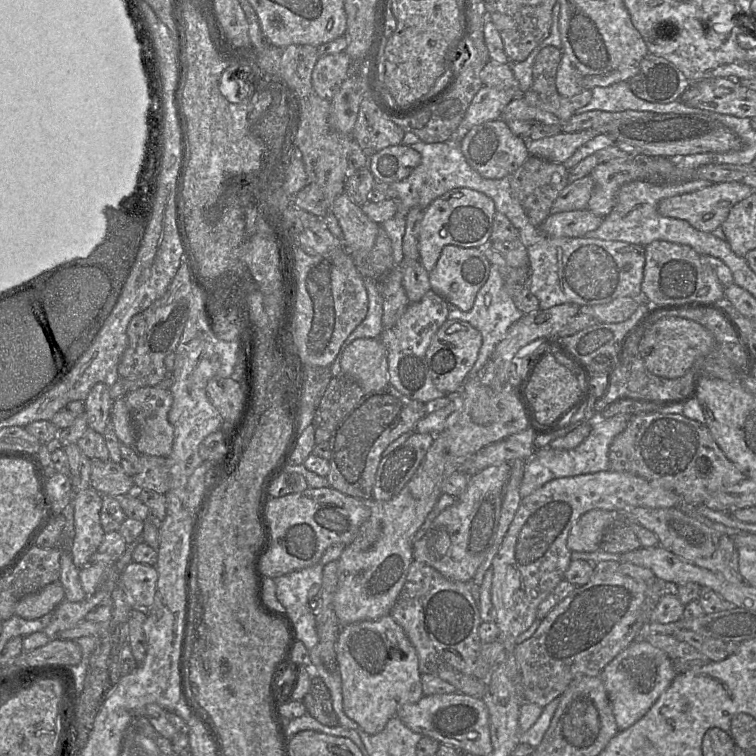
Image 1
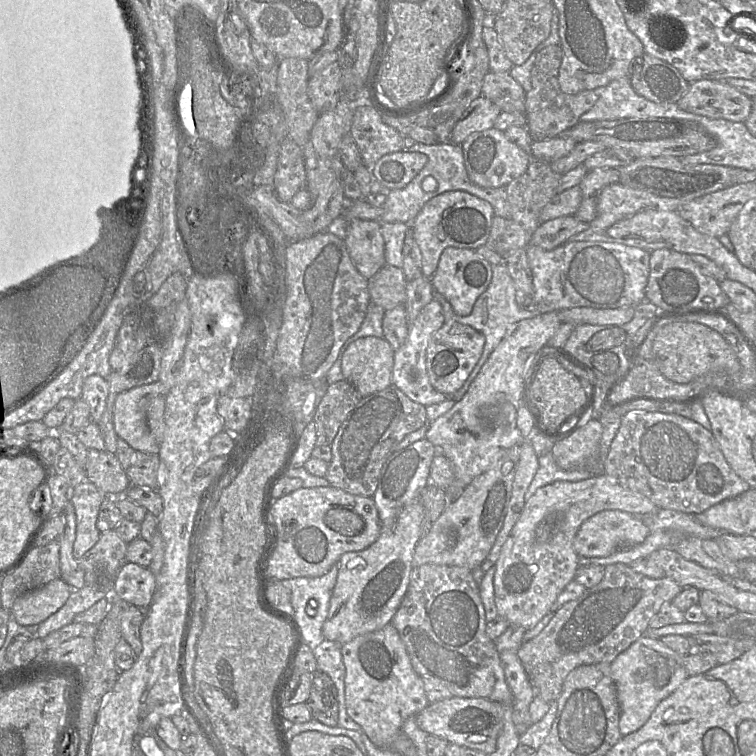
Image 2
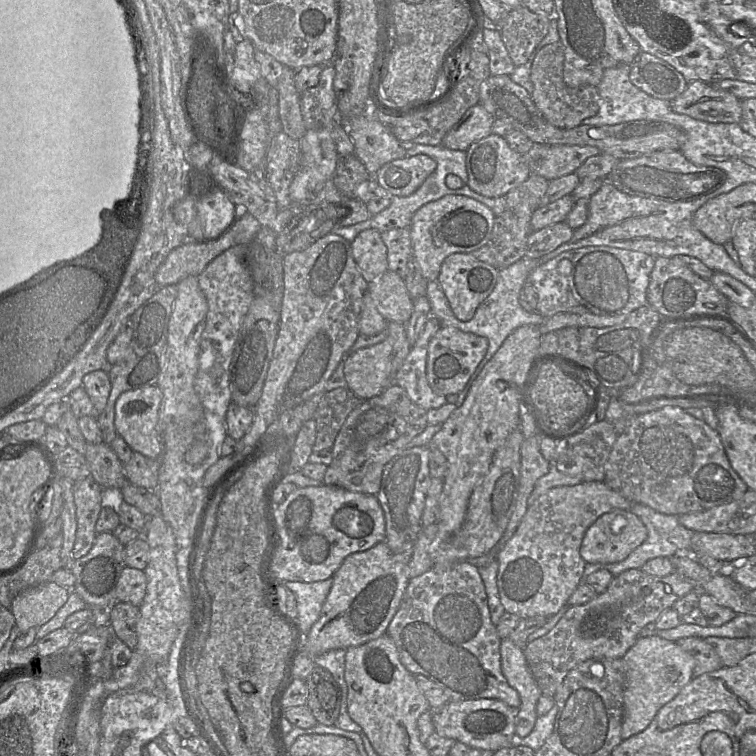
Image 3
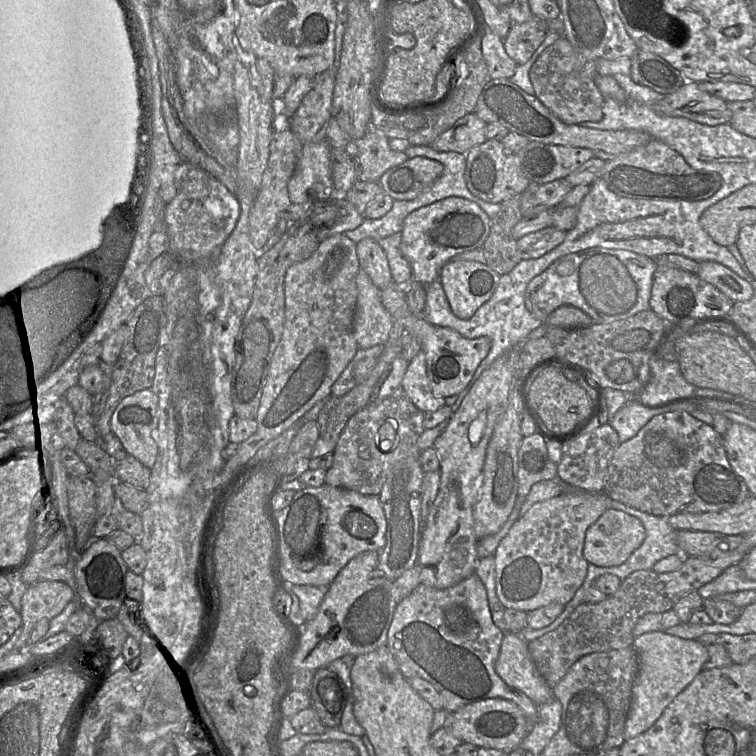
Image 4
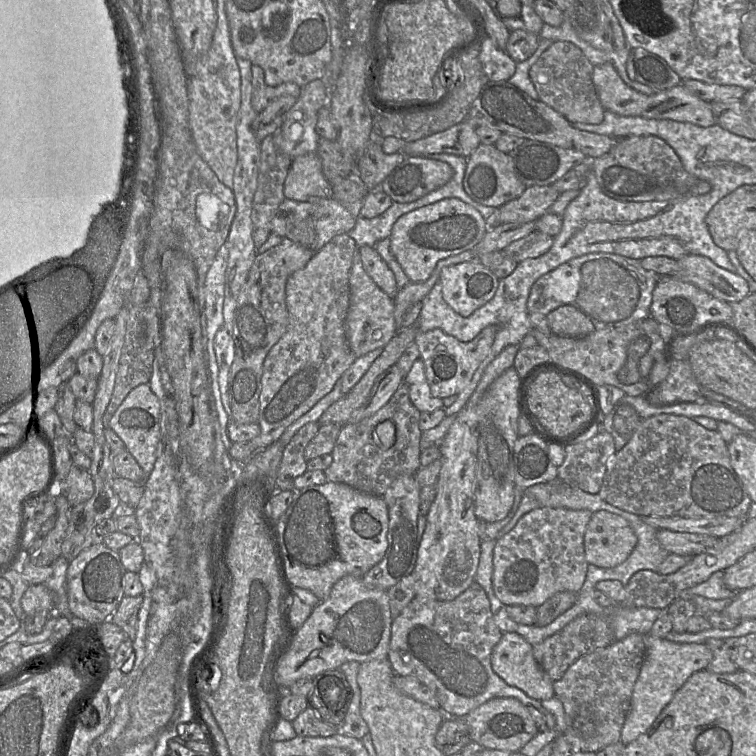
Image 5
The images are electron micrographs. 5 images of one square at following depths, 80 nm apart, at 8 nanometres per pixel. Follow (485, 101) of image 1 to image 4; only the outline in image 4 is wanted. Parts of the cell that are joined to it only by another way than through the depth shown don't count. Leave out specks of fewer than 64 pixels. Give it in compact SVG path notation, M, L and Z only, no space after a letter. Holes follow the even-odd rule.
M474 112L469 113L457 120L450 129L439 135L429 146L436 151L458 152L466 155L472 147L487 140L486 125L487 123Z

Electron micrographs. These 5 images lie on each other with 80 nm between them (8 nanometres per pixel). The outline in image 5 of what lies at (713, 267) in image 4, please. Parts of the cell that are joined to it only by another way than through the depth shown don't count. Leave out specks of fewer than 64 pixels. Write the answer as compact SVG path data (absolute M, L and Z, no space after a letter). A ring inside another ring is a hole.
M688 254L678 260L680 269L671 275L694 284L719 300L735 303L751 293L742 276L719 267L708 257Z

